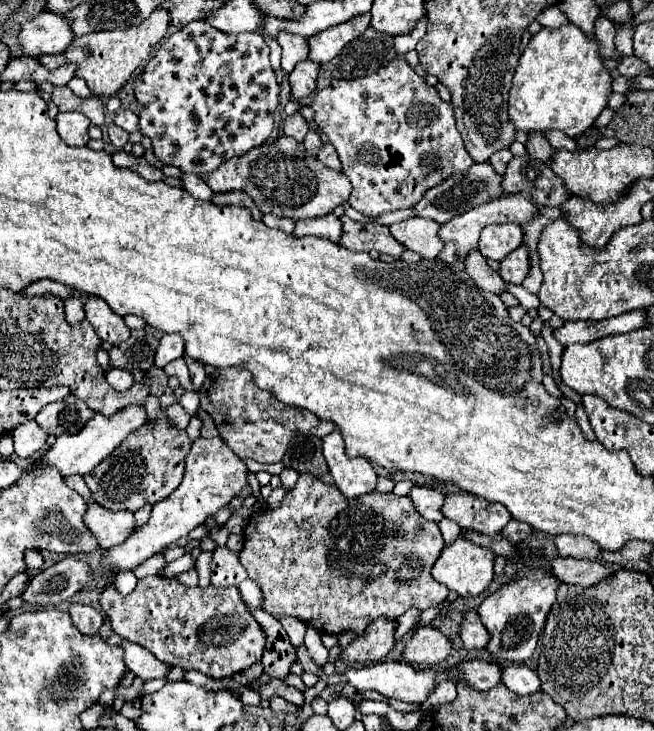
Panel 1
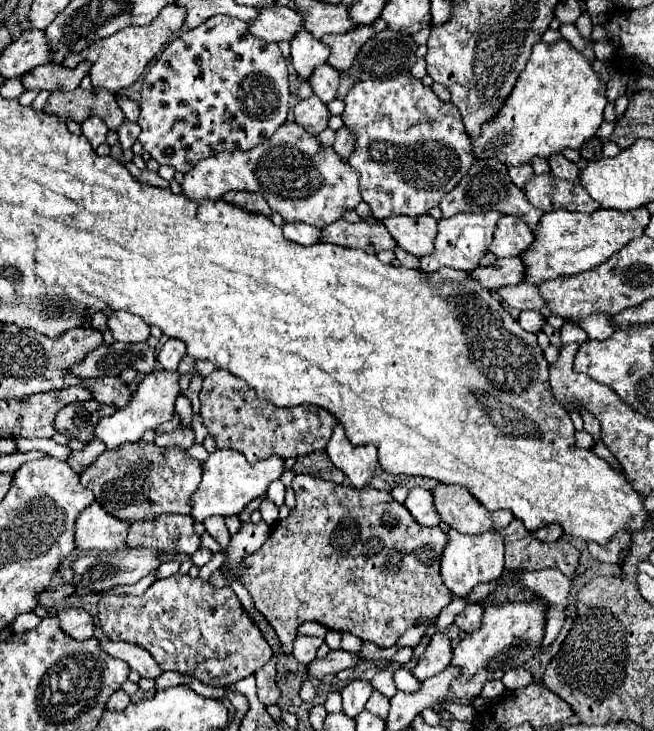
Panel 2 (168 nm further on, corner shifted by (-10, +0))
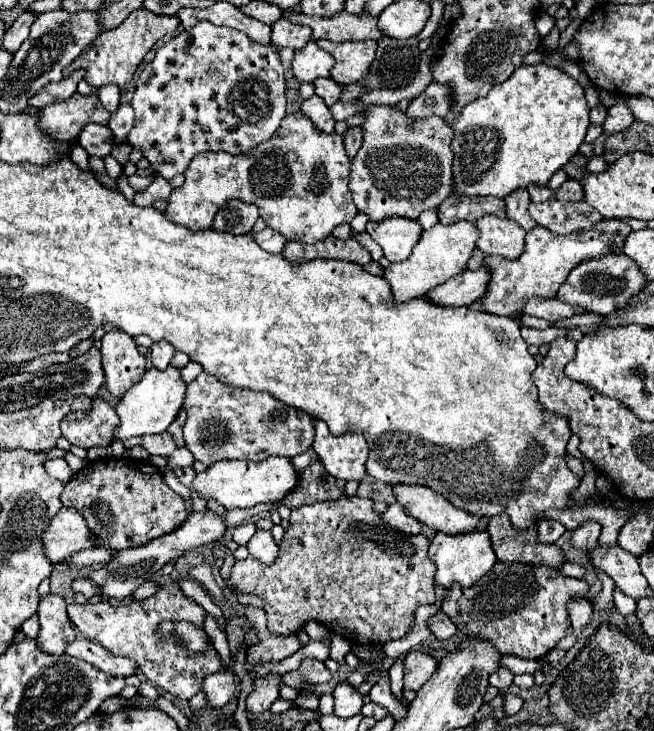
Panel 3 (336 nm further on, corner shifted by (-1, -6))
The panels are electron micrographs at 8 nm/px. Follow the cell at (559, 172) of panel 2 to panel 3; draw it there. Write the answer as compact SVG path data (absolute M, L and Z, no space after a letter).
M565 180L561 188L555 192L555 198L559 200L583 200L583 186L577 180Z

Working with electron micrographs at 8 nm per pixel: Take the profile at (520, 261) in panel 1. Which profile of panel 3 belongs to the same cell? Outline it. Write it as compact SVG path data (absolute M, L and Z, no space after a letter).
M481 266L473 272L463 270L455 278L429 290L427 298L433 300L435 304L441 304L441 306L451 306L451 308L467 306L467 304L473 304L485 296L487 286L489 286L489 278L491 278L491 272L487 272L485 266Z

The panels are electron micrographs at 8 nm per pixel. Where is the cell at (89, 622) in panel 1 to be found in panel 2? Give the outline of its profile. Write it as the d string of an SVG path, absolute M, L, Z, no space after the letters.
M64 608L56 612L60 628L74 640L88 640L94 634L92 616L82 608Z

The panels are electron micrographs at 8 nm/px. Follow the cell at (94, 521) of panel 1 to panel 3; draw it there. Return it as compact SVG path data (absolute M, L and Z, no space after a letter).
M61 508L57 512L43 534L43 544L51 562L63 562L71 554L97 548L95 538L91 538L91 530L87 530L85 518L79 514L79 510L71 508Z

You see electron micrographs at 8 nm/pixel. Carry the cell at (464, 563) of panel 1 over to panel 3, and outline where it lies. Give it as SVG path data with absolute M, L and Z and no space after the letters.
M485 530L471 532L471 534L459 534L459 536L449 536L449 534L437 532L435 538L431 540L431 546L429 546L429 558L437 568L435 570L435 584L445 590L449 590L453 584L459 584L463 588L473 586L497 562L493 546L489 542L489 534Z

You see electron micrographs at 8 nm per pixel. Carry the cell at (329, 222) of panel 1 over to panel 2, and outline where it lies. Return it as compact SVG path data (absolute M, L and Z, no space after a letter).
M284 222L282 232L284 232L286 240L302 244L302 246L316 244L318 234L320 234L318 228L308 228L308 224L304 224L304 222Z

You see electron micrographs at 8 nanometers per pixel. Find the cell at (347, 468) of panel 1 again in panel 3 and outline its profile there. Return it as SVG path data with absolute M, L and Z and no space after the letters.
M315 420L313 450L327 468L327 472L339 480L361 480L365 476L365 462L369 458L369 446L359 434L331 436L323 420Z

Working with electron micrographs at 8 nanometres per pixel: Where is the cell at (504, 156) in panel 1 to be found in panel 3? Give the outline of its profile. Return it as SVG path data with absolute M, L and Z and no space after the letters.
M519 188L519 190L513 190L507 198L507 218L509 220L515 220L521 228L525 230L531 230L535 226L535 220L529 216L527 212L527 206L529 206L529 194L525 188Z

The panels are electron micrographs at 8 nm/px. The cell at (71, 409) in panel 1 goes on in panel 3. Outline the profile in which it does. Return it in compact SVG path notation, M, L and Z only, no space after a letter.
M95 398L91 410L67 414L61 420L61 432L73 446L89 450L93 446L109 446L117 424L119 418L115 408L109 402Z

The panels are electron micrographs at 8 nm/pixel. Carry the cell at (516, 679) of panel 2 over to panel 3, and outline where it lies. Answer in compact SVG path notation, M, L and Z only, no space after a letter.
M499 668L495 674L489 676L489 682L491 682L491 686L499 688L501 692L505 692L513 684L513 672L509 672L507 668Z

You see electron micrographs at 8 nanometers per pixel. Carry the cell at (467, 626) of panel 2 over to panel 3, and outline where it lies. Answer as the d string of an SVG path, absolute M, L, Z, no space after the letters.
M437 612L433 618L429 618L429 626L433 630L433 634L441 640L449 640L451 636L457 634L457 626L451 624L451 618L447 618L447 614Z

